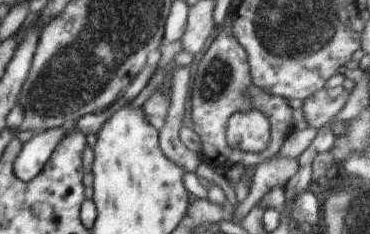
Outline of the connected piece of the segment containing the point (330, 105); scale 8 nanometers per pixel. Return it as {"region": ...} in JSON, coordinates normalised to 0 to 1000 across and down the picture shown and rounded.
{"region":[[[927,368],[876,376],[819,444],[822,509],[830,543],[865,551],[930,457],[946,397]]]}

